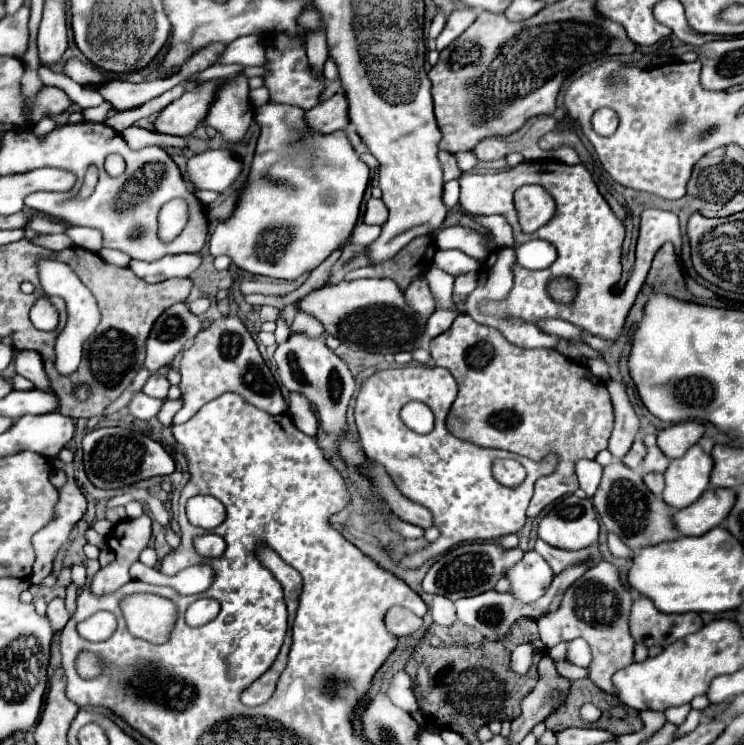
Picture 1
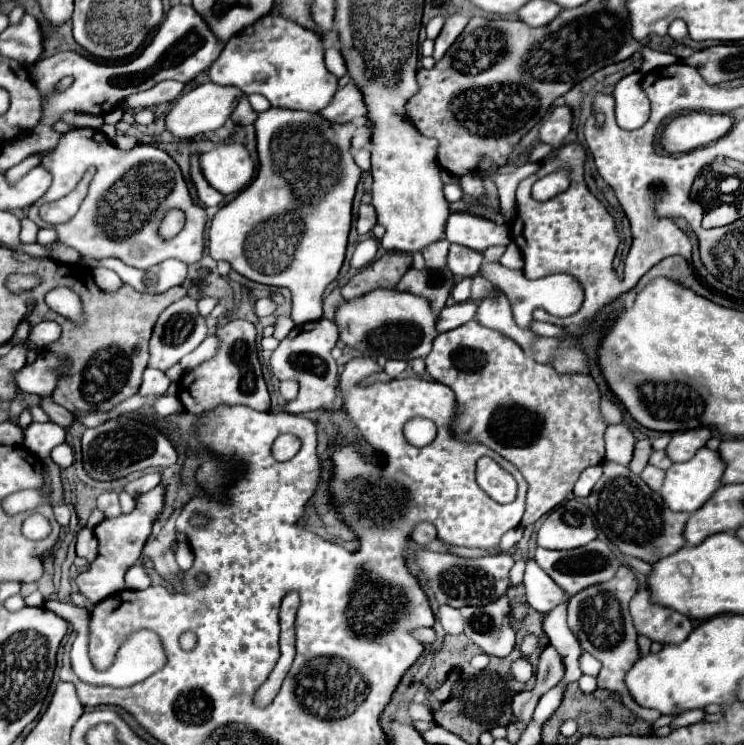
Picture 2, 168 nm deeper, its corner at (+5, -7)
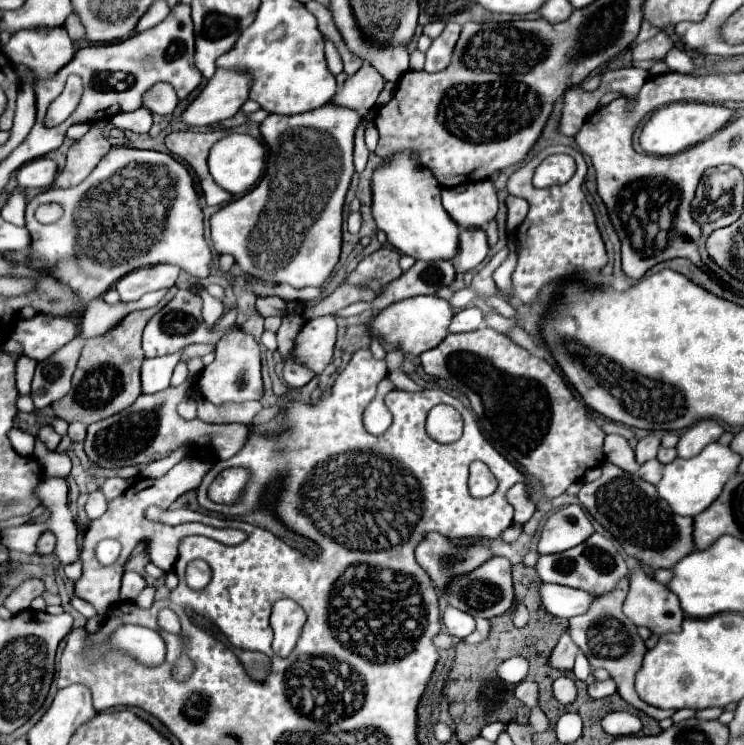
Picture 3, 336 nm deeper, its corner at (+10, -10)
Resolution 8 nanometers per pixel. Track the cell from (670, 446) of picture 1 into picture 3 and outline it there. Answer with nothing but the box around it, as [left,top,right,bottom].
[676,419,724,459]

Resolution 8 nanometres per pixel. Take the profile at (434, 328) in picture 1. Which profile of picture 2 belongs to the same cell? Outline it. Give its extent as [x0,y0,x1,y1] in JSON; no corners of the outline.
[437,302,477,332]

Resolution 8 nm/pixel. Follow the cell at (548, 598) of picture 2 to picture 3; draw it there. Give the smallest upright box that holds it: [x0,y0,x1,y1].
[538,583,596,619]

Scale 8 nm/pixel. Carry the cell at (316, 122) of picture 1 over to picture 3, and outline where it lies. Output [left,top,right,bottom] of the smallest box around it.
[330,63,384,113]

